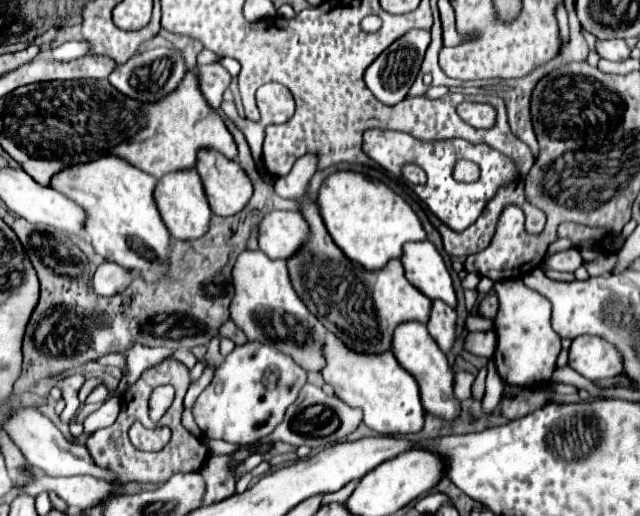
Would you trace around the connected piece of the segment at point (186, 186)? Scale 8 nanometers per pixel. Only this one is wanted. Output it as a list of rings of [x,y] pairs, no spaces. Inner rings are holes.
[[[176,171],[174,175],[164,175],[158,181],[154,199],[158,199],[158,211],[162,211],[162,221],[166,223],[174,239],[192,241],[208,233],[210,221],[212,221],[212,209],[208,205],[200,175],[196,171]]]

